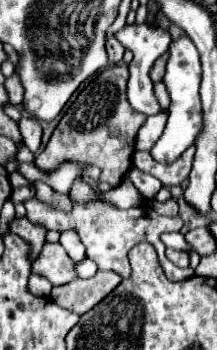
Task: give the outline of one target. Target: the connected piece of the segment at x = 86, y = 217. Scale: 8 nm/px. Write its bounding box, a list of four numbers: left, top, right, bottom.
[26,198,195,281]

